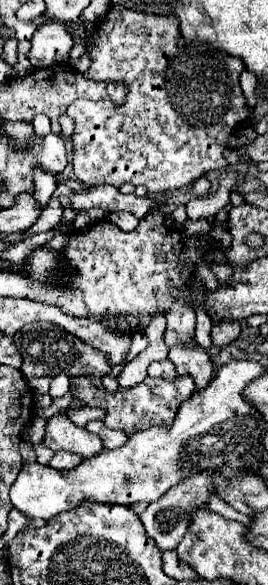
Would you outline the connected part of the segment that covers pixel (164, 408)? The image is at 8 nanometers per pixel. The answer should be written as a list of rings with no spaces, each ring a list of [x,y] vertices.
[[[77,378],[73,384],[73,394],[75,394],[75,398],[81,398],[85,404],[103,406],[107,410],[105,424],[111,430],[121,430],[127,436],[131,436],[133,432],[141,432],[151,426],[167,426],[169,428],[181,402],[189,400],[193,394],[193,380],[175,378],[173,382],[169,382],[169,380],[161,380],[161,378],[145,378],[135,388],[107,392],[107,390],[95,388],[89,378]]]

